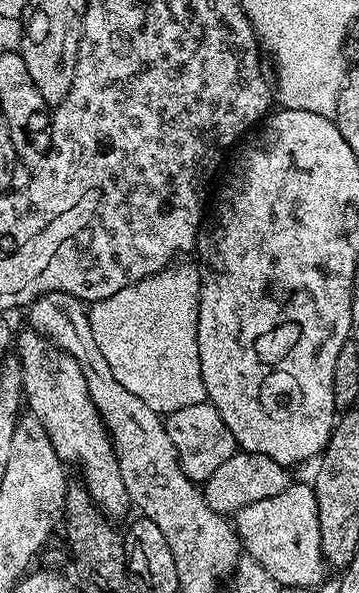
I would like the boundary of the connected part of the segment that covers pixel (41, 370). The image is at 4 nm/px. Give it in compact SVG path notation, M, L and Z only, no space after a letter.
M23 329L23 333L16 337L16 360L22 366L22 396L25 404L30 404L29 412L40 419L48 431L48 439L52 439L52 447L56 447L60 460L71 466L74 464L82 472L81 484L85 485L105 517L124 516L132 509L128 487L124 487L124 479L120 479L120 463L114 454L114 444L110 442L106 425L88 395L80 365L35 329Z

